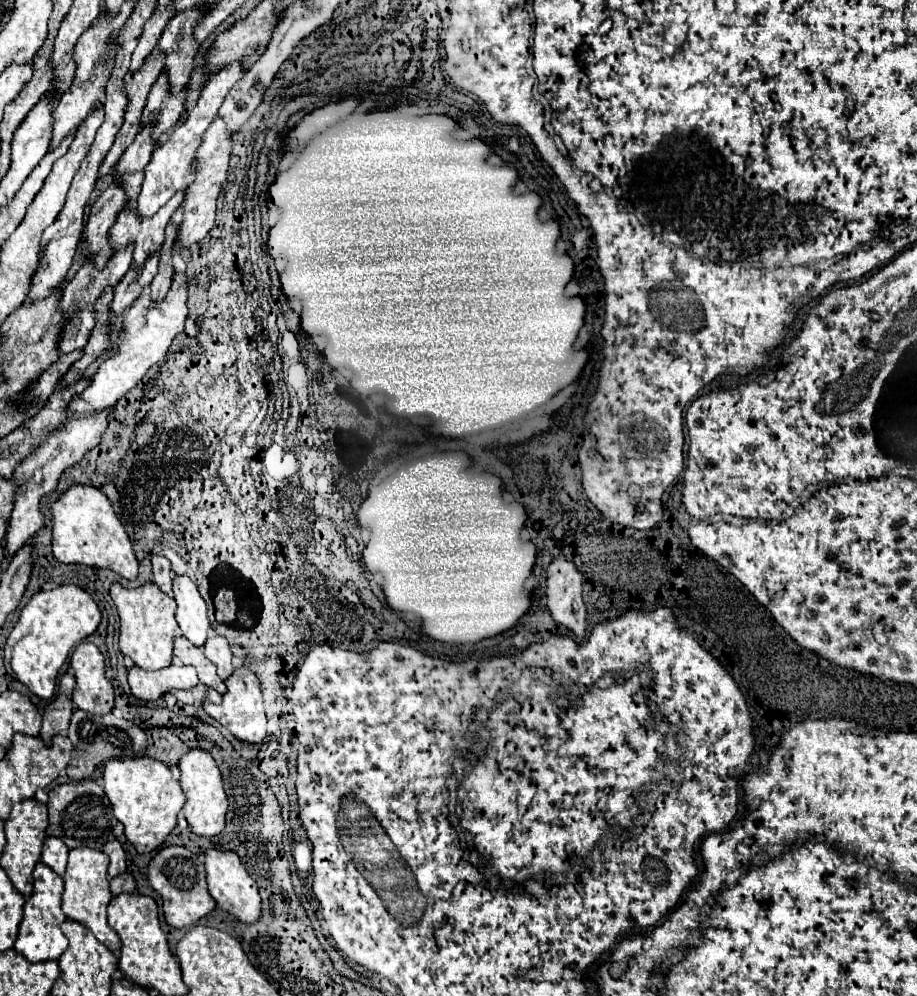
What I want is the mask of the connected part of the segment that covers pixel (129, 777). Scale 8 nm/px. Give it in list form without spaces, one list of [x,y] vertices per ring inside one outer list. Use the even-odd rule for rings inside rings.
[[[148,756],[110,760],[104,766],[104,790],[110,798],[114,816],[124,824],[126,838],[138,854],[158,850],[170,832],[176,828],[176,816],[182,810],[186,798],[180,784],[172,778],[172,772],[160,760]]]

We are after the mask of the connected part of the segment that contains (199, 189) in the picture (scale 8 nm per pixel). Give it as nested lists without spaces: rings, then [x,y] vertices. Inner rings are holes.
[[[214,120],[210,124],[210,128],[204,134],[204,140],[198,148],[198,176],[196,182],[192,186],[186,188],[186,200],[184,200],[184,220],[180,226],[180,238],[178,244],[182,248],[190,248],[192,244],[200,242],[202,238],[206,238],[206,234],[210,232],[210,228],[214,226],[214,218],[216,218],[216,200],[222,192],[222,186],[226,182],[228,176],[228,160],[232,154],[232,136],[226,130],[226,126],[222,124],[222,120]]]

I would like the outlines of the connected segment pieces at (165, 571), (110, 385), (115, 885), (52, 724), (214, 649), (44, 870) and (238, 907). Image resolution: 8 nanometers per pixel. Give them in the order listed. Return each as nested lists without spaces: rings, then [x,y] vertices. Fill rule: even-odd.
[[[152,556],[152,572],[154,572],[154,584],[164,592],[164,594],[172,594],[172,566],[170,560],[164,556]]]
[[[176,272],[172,288],[164,300],[152,300],[150,294],[138,296],[134,304],[124,312],[124,328],[118,336],[116,350],[112,358],[104,360],[100,370],[92,376],[92,382],[88,390],[78,394],[68,410],[70,414],[88,414],[88,410],[104,410],[108,406],[114,406],[128,390],[132,390],[144,374],[154,366],[156,362],[162,362],[166,358],[166,352],[172,344],[172,340],[184,330],[184,320],[188,316],[188,278],[186,272]]]
[[[124,872],[124,874],[110,880],[110,890],[112,890],[114,896],[118,896],[122,892],[136,892],[136,882],[134,882],[132,874]]]
[[[64,674],[60,678],[58,684],[58,696],[54,698],[54,702],[46,708],[44,712],[44,720],[42,720],[42,732],[40,738],[44,742],[52,742],[54,736],[64,734],[68,730],[70,724],[70,716],[72,716],[72,690],[74,690],[74,676]]]
[[[212,636],[212,638],[208,638],[208,642],[204,644],[204,654],[206,654],[206,658],[208,658],[210,662],[216,664],[218,676],[220,676],[222,680],[226,680],[228,676],[232,676],[232,672],[234,672],[234,666],[232,666],[234,654],[232,654],[226,638],[222,638],[222,636]]]
[[[38,862],[36,868],[34,868],[34,892],[26,900],[24,918],[22,918],[20,932],[18,932],[18,938],[16,938],[16,944],[14,944],[16,952],[26,956],[30,962],[58,960],[68,948],[68,938],[60,930],[62,922],[66,920],[66,916],[60,908],[62,892],[64,892],[62,878],[56,872],[52,872],[48,866],[44,866],[42,862]]]
[[[208,850],[206,852],[206,880],[208,880],[208,890],[212,898],[216,900],[218,908],[230,912],[234,918],[246,924],[254,924],[262,916],[262,906],[260,906],[260,894],[258,886],[254,886],[254,878],[246,872],[244,864],[234,852],[224,852],[224,850]]]

